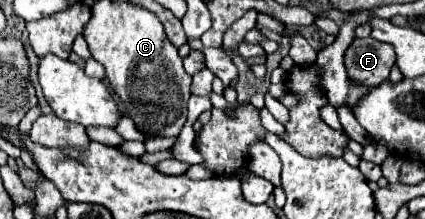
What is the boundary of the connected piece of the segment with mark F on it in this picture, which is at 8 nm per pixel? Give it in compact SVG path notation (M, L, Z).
M355 38L345 52L345 66L349 76L367 88L375 88L387 80L393 64L393 46L381 44L373 38Z

